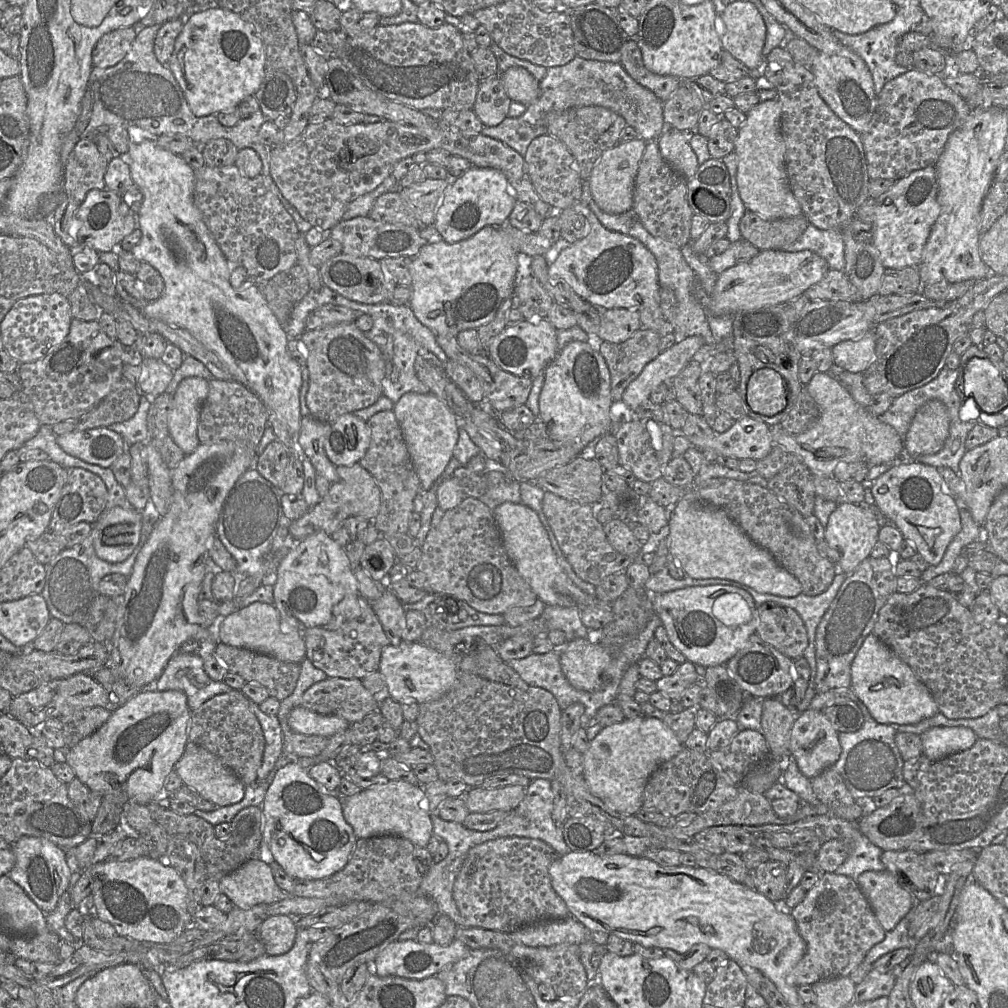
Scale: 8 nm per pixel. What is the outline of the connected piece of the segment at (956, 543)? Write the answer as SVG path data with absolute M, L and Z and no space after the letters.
M956 502L956 504L959 508L961 530L948 545L941 562L935 566L929 565L922 572L920 579L923 583L928 583L938 575L952 573L955 560L966 545L985 541L983 527L974 521L965 502Z

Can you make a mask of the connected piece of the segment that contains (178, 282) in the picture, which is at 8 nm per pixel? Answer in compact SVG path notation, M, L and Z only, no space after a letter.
M155 138L145 139L139 144L131 142L128 154L130 156L129 167L132 180L143 193L143 202L136 216L136 228L138 226L138 228L141 230L142 238L140 242L133 247L131 253L134 257L137 258L137 260L139 260L139 262L146 262L152 265L160 273L164 281L164 292L162 296L156 301L150 302L148 305L139 310L141 310L143 315L148 319L162 320L168 324L187 330L194 338L196 338L200 343L214 352L221 359L221 361L227 366L235 381L241 383L255 395L257 395L265 407L274 411L279 419L285 423L289 433L293 437L296 436L300 430L300 421L302 418L300 412L300 389L302 386L301 368L288 354L287 343L289 338L283 329L283 325L279 323L269 308L267 301L260 289L260 286L251 281L248 281L248 277L247 281L241 288L235 289L231 286L230 277L232 272L232 264L230 264L224 256L217 242L204 223L200 211L194 203L194 170L187 164L182 155L176 155L163 149L156 143Z

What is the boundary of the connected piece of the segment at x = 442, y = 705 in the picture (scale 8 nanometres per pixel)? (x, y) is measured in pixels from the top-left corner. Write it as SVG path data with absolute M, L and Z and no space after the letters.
M427 626L426 629L423 631L419 640L420 643L438 651L439 653L443 654L444 656L452 660L457 667L457 677L451 689L448 692L446 692L444 695L442 695L441 697L435 700L431 700L431 701L419 704L419 711L418 711L419 713L416 719L417 733L420 735L422 740L429 746L429 751L434 759L433 765L435 766L437 770L437 775L439 779L441 779L444 782L450 779L461 780L469 788L478 787L485 780L495 777L495 776L508 776L512 774L524 776L524 777L529 778L530 780L535 780L535 779L548 779L550 781L558 780L562 784L565 794L566 794L567 813L568 813L569 818L582 817L582 816L587 816L587 815L596 816L597 818L601 820L610 822L619 832L621 832L621 834L637 836L637 837L657 838L659 841L661 841L661 843L663 843L663 848L690 853L694 856L698 867L716 871L717 859L720 855L713 854L709 852L708 850L706 850L705 847L701 845L700 843L698 843L694 837L689 837L689 836L677 837L673 835L669 830L664 829L664 827L657 826L653 823L644 822L640 820L639 818L637 818L635 815L626 815L618 811L615 811L611 809L609 806L607 806L600 798L593 795L590 792L589 787L587 786L584 777L574 775L572 771L570 770L570 768L566 765L565 755L563 755L561 751L561 740L560 740L560 731L561 731L560 720L561 720L562 711L555 697L549 691L543 688L530 686L526 682L524 682L521 679L521 677L499 657L495 649L492 646L486 644L481 638L454 635L451 633L451 631L453 630L446 630L444 628L440 628L437 626Z

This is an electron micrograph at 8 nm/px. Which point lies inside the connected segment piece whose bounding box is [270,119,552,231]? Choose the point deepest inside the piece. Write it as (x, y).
(327, 167)

